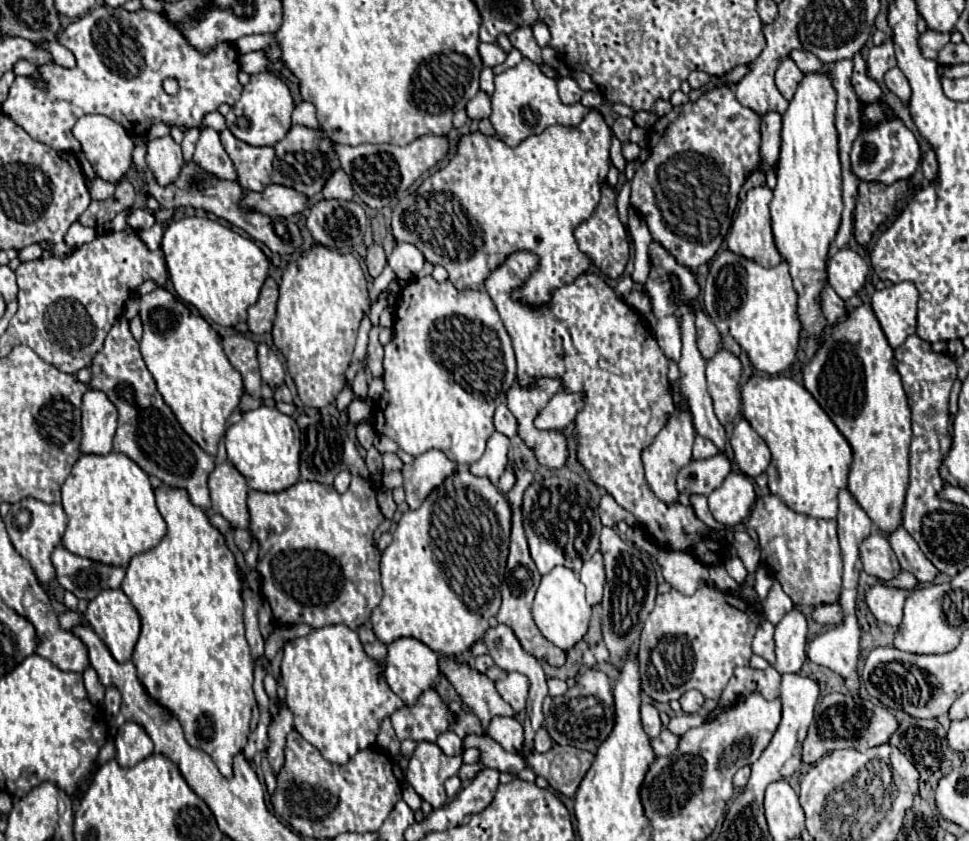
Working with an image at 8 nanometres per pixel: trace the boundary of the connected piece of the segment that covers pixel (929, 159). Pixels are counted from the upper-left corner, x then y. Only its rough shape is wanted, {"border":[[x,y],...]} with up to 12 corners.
{"border":[[931,149],[921,157],[921,169],[929,181],[937,175],[937,159]]}

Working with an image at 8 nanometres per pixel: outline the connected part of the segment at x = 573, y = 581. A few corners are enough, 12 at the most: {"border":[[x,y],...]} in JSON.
{"border":[[567,567],[541,579],[533,621],[569,651],[587,633],[585,585]]}

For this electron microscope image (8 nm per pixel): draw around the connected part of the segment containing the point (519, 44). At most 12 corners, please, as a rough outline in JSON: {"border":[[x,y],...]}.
{"border":[[517,27],[509,35],[511,45],[523,57],[543,69],[545,75],[559,79],[543,65],[541,47],[531,27]]}

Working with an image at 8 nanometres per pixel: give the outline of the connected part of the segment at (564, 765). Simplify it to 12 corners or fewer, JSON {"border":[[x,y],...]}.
{"border":[[533,751],[527,765],[551,789],[573,797],[593,753]]}

